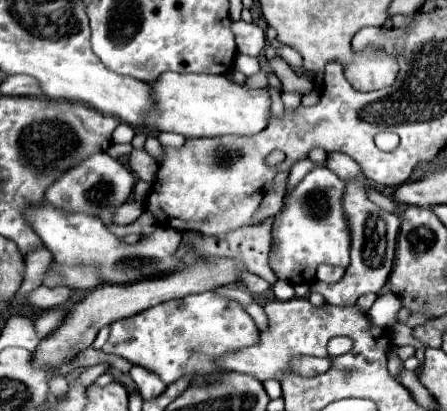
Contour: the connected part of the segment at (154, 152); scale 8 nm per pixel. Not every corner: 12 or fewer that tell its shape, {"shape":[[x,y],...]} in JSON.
{"shape":[[153,133],[145,141],[145,151],[157,161],[161,159],[161,143]]}

